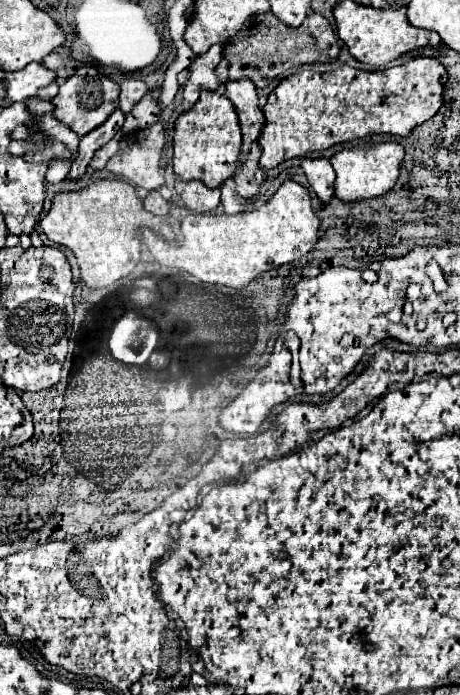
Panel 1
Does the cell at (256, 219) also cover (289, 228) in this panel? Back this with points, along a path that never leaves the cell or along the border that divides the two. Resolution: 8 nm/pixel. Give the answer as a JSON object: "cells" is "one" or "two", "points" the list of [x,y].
{"cells":"one","points":[[273,221]]}

